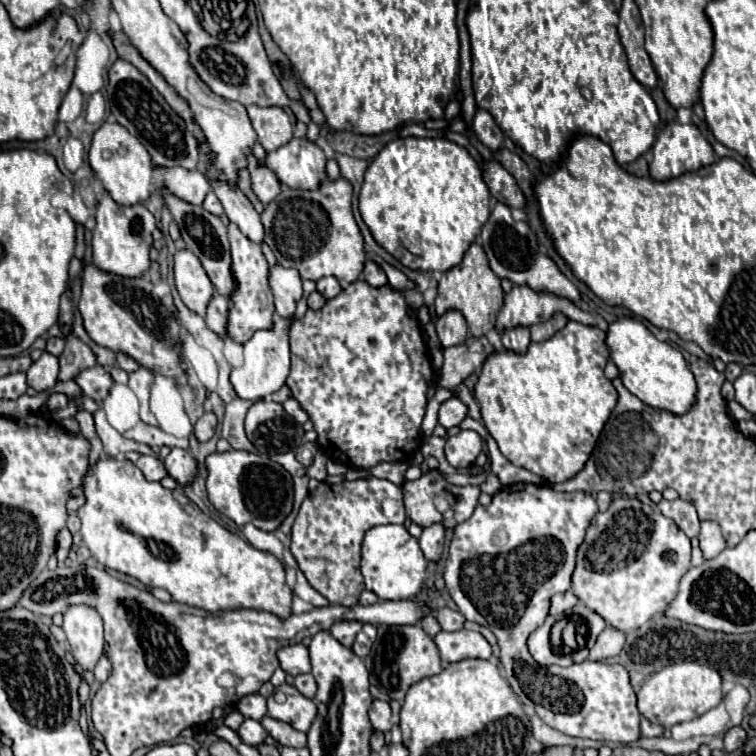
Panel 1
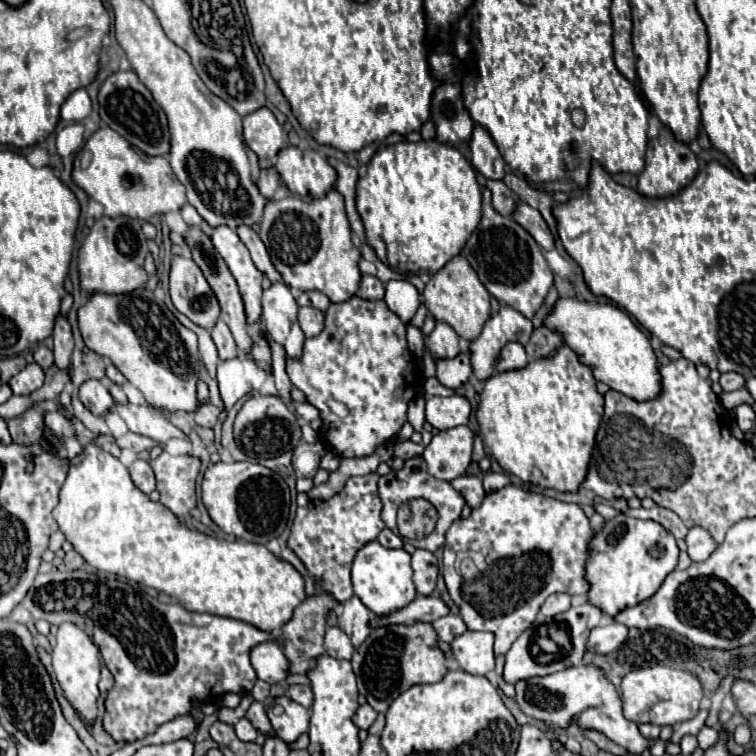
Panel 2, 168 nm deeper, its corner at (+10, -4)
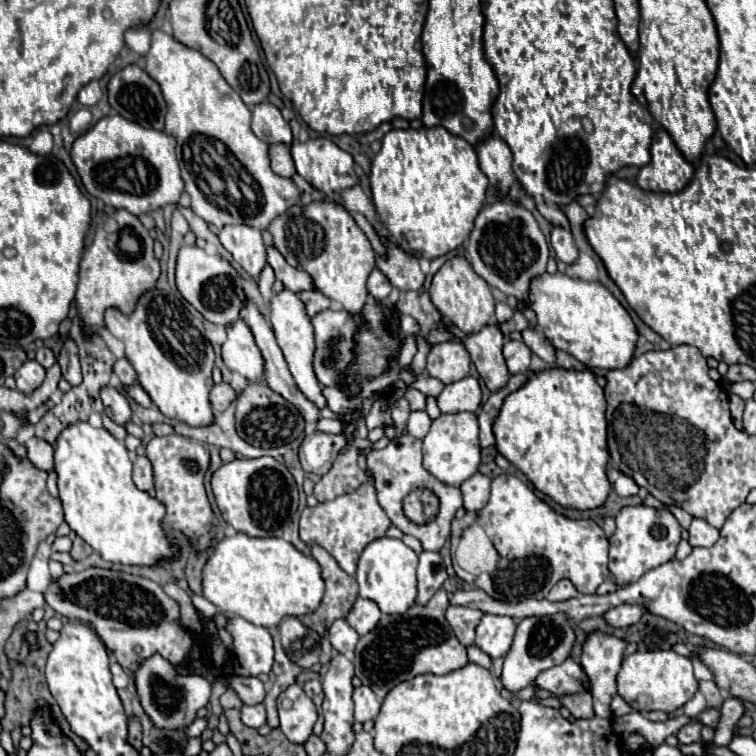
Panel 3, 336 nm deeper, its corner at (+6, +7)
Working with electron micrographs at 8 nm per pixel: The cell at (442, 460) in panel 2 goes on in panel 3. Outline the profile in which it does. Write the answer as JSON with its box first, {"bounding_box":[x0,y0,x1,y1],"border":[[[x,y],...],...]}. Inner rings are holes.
{"bounding_box":[423,412,481,486],"border":[[[473,412],[441,414],[433,420],[427,436],[423,438],[423,466],[443,484],[461,486],[469,476],[479,470],[481,446],[479,446],[479,426]]]}

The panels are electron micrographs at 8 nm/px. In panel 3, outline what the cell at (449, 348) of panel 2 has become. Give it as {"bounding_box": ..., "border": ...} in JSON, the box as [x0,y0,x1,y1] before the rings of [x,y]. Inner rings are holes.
{"bounding_box":[427,342,469,384],"border":[[[459,342],[435,344],[427,358],[427,372],[433,378],[439,378],[443,384],[451,384],[465,378],[469,374],[469,368],[469,352]]]}

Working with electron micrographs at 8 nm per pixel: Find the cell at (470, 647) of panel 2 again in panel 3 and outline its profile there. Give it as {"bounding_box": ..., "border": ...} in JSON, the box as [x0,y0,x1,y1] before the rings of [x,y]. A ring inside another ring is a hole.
{"bounding_box":[475,614,515,658],"border":[[[485,614],[481,624],[477,626],[475,644],[491,658],[499,658],[509,652],[511,642],[513,642],[513,634],[515,634],[513,618]]]}

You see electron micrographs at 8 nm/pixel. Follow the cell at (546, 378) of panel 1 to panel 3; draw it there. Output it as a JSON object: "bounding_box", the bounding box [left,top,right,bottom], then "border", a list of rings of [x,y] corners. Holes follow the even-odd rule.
{"bounding_box":[493,368,611,510],"border":[[[551,368],[535,372],[523,388],[509,394],[493,426],[497,438],[497,450],[519,468],[527,480],[553,502],[567,510],[593,510],[601,508],[611,492],[607,478],[609,448],[607,448],[607,420],[605,420],[605,396],[603,388],[595,382],[591,370],[573,372],[563,368]]]}

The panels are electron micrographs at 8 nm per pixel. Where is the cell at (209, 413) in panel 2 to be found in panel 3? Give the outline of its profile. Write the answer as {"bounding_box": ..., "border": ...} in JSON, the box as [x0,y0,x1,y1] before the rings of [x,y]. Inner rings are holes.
{"bounding_box":[211,382,237,414],"border":[[[221,382],[217,386],[213,386],[211,390],[211,404],[213,404],[213,410],[219,414],[223,410],[227,410],[227,406],[237,398],[235,390],[227,384],[227,382]]]}

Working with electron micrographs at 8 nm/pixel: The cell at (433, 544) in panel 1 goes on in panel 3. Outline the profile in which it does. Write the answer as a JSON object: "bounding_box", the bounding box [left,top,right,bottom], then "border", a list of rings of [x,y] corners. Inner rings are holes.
{"bounding_box":[417,552,447,606],"border":[[[421,552],[419,556],[419,568],[417,568],[417,604],[425,606],[431,596],[443,586],[447,578],[443,558],[439,552]]]}

